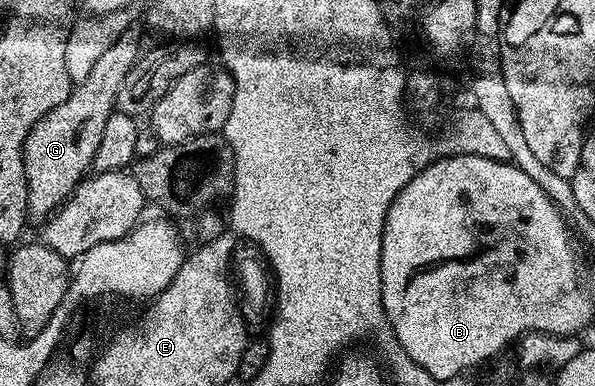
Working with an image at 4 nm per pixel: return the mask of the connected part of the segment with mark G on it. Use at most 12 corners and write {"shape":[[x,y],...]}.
{"shape":[[129,27],[23,144],[27,212],[46,219],[92,172],[139,62]]}

